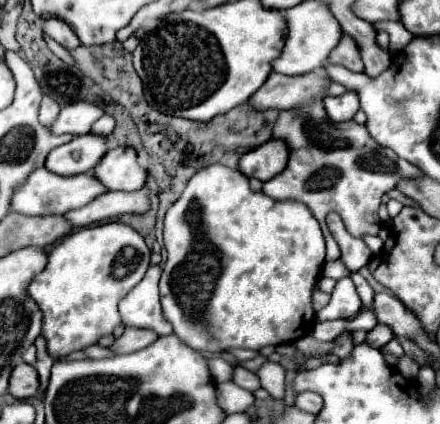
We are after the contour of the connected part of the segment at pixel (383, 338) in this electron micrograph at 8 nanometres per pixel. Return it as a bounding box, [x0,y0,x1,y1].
[366,324,396,346]

